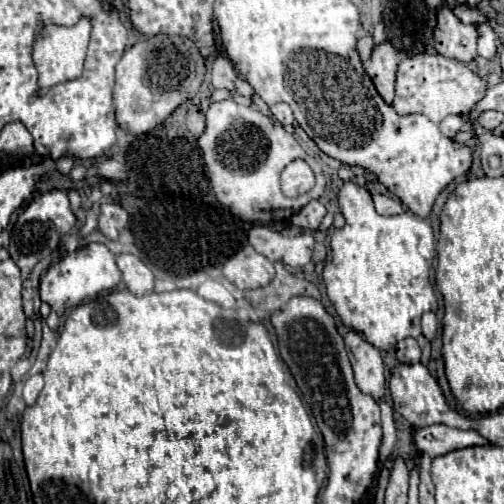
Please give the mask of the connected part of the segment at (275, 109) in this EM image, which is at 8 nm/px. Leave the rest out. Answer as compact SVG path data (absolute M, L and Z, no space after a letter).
M276 103L270 107L272 115L286 127L286 129L292 129L294 127L294 115L292 115L292 109L286 105L286 103Z

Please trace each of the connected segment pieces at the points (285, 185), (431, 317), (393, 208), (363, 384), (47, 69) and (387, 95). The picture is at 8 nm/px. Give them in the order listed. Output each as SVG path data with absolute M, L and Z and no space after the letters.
M296 159L282 171L282 189L310 191L310 187L314 187L314 173L306 161Z
M424 313L422 315L422 333L428 341L436 339L436 315L434 313Z
M376 193L376 195L374 195L374 205L376 205L376 211L378 211L380 215L398 215L398 213L404 211L404 209L402 209L402 203L400 203L396 197L392 197L392 195Z
M350 331L344 337L344 341L354 369L356 385L376 403L382 403L386 395L386 377L384 377L384 363L380 357L380 349L366 343L366 339L356 331Z
M84 17L74 27L56 27L48 25L40 31L40 37L34 43L34 63L38 69L38 85L40 93L46 93L52 85L58 85L62 81L70 81L82 75L82 65L86 57L86 47L90 39L90 21Z
M386 39L378 45L374 45L370 65L366 67L366 73L374 81L378 93L386 103L392 103L394 99L394 83L396 83L396 69L398 69L398 49Z

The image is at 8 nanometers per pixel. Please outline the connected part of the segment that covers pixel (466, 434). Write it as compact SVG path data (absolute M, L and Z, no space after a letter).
M434 425L434 427L414 429L412 443L418 451L428 453L430 457L438 457L444 455L446 451L472 447L472 445L486 445L488 441L476 431L462 431L448 425Z

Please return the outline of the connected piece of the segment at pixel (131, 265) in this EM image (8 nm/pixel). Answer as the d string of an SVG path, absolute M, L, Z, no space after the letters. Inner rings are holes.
M132 253L118 255L118 267L122 271L122 279L128 287L130 293L134 295L144 295L154 289L154 273Z

